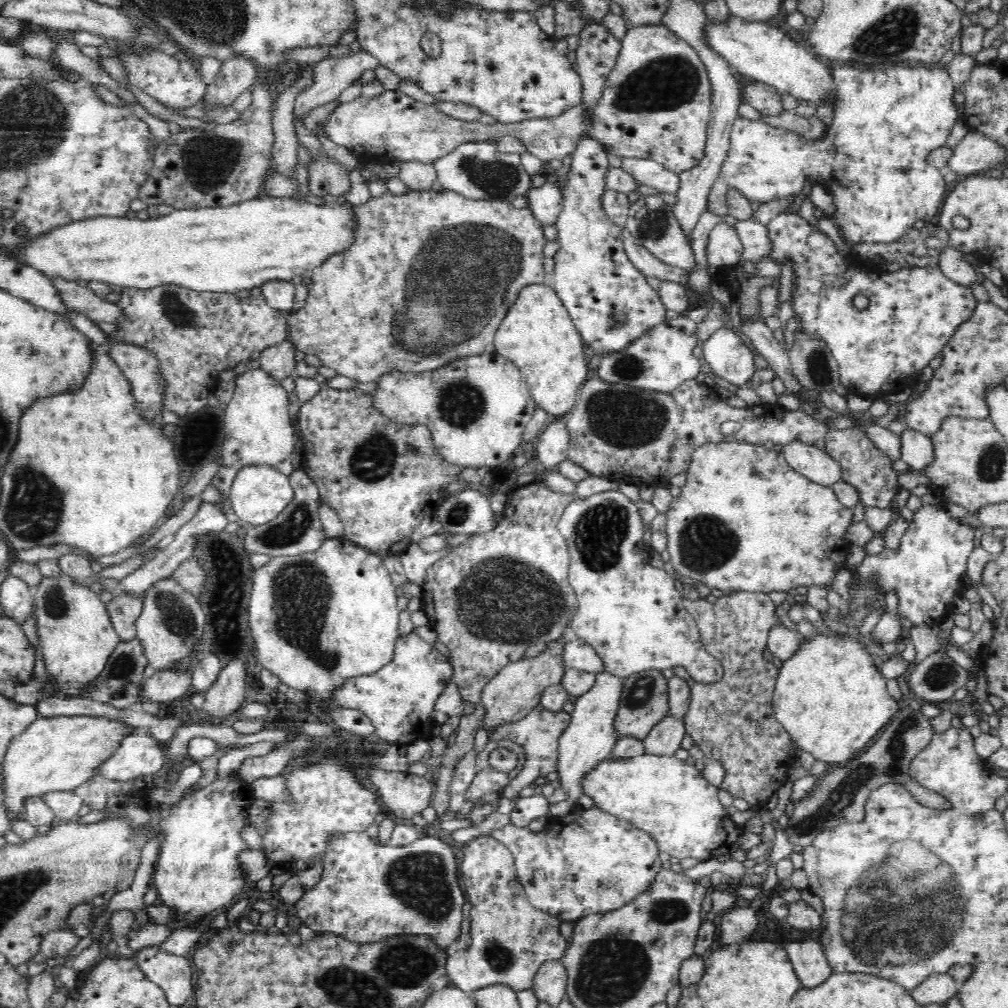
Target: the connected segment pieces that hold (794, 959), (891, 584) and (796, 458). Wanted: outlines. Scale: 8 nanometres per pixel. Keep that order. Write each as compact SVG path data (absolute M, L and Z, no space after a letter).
M790 940L783 945L801 985L818 984L832 972L824 945L819 940Z
M921 505L914 518L898 538L896 548L884 546L878 554L864 556L847 570L853 580L866 582L881 597L896 594L898 610L914 625L938 628L954 611L954 600L966 590L968 556L974 549L974 530L945 509Z
M799 440L778 447L786 462L812 482L831 486L841 479L841 466L825 450Z

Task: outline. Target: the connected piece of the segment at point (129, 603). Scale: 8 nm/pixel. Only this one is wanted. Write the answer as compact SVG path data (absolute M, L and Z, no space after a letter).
M116 594L116 597L106 604L111 623L117 632L119 642L126 643L136 639L133 622L138 614L140 601L141 599L130 599Z

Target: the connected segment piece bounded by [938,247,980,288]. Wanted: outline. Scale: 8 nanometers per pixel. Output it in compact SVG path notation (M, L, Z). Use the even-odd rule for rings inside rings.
M953 247L942 253L939 269L952 281L964 288L971 288L980 282L976 269Z

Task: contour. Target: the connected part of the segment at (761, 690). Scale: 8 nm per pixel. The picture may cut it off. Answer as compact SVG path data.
M746 592L715 593L710 600L696 601L684 599L685 609L692 615L697 628L698 640L704 651L716 660L723 669L721 677L711 683L695 681L684 667L674 668L674 674L689 684L688 708L684 714L685 734L702 750L705 759L716 760L724 768L716 790L724 791L734 800L742 800L746 806L759 807L784 785L788 768L796 764L798 743L792 740L787 730L776 720L771 707L771 690L777 675L776 664L763 656L765 630L770 623L778 621L775 615L775 602L769 594Z

